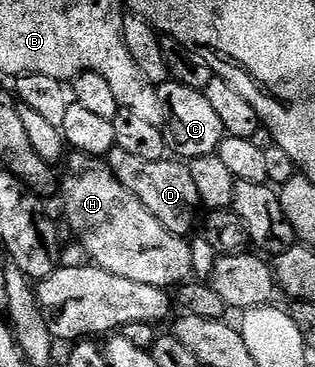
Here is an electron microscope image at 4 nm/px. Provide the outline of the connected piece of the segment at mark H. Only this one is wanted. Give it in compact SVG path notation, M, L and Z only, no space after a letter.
M72 152L67 155L67 166L68 171L62 174L64 214L81 248L95 265L138 284L165 288L179 287L192 278L188 242L181 235L162 228L146 204L118 181L104 158Z

